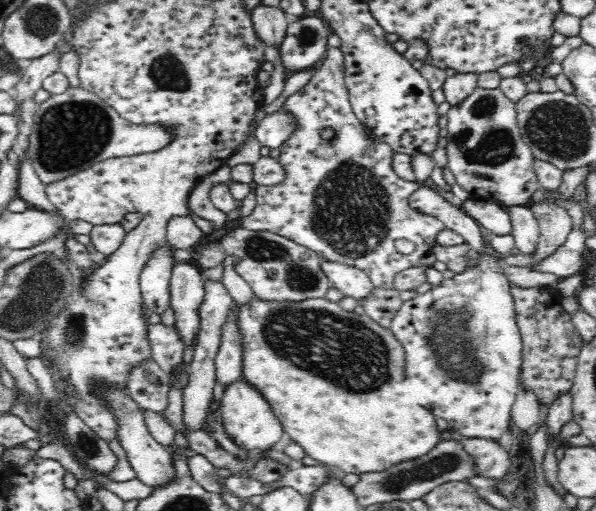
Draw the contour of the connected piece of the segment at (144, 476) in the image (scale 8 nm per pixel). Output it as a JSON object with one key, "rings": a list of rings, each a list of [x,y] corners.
{"rings":[[[93,380],[90,394],[96,400],[102,400],[102,404],[114,416],[116,439],[121,443],[121,448],[125,450],[125,456],[131,463],[131,467],[137,475],[136,478],[152,489],[161,489],[175,483],[178,478],[175,454],[171,450],[163,448],[151,437],[145,426],[143,417],[145,410],[133,400],[128,389],[113,383],[113,381]]]}

